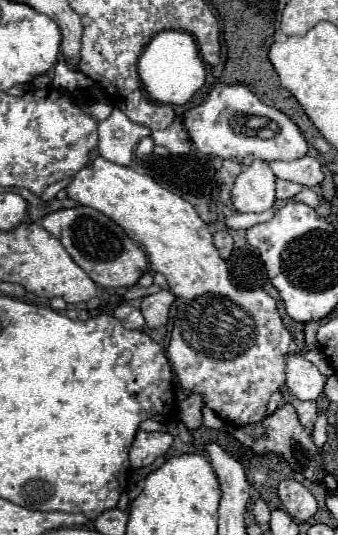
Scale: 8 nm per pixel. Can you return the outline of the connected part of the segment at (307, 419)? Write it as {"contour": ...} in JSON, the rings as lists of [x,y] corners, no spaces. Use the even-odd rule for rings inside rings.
{"contour":[[[283,395],[283,401],[289,401],[295,409],[297,409],[297,413],[299,413],[299,419],[301,419],[301,425],[305,427],[305,429],[309,429],[309,431],[313,431],[313,425],[315,425],[315,421],[317,421],[317,403],[315,401],[297,401],[295,397],[291,397],[291,395]]]}

